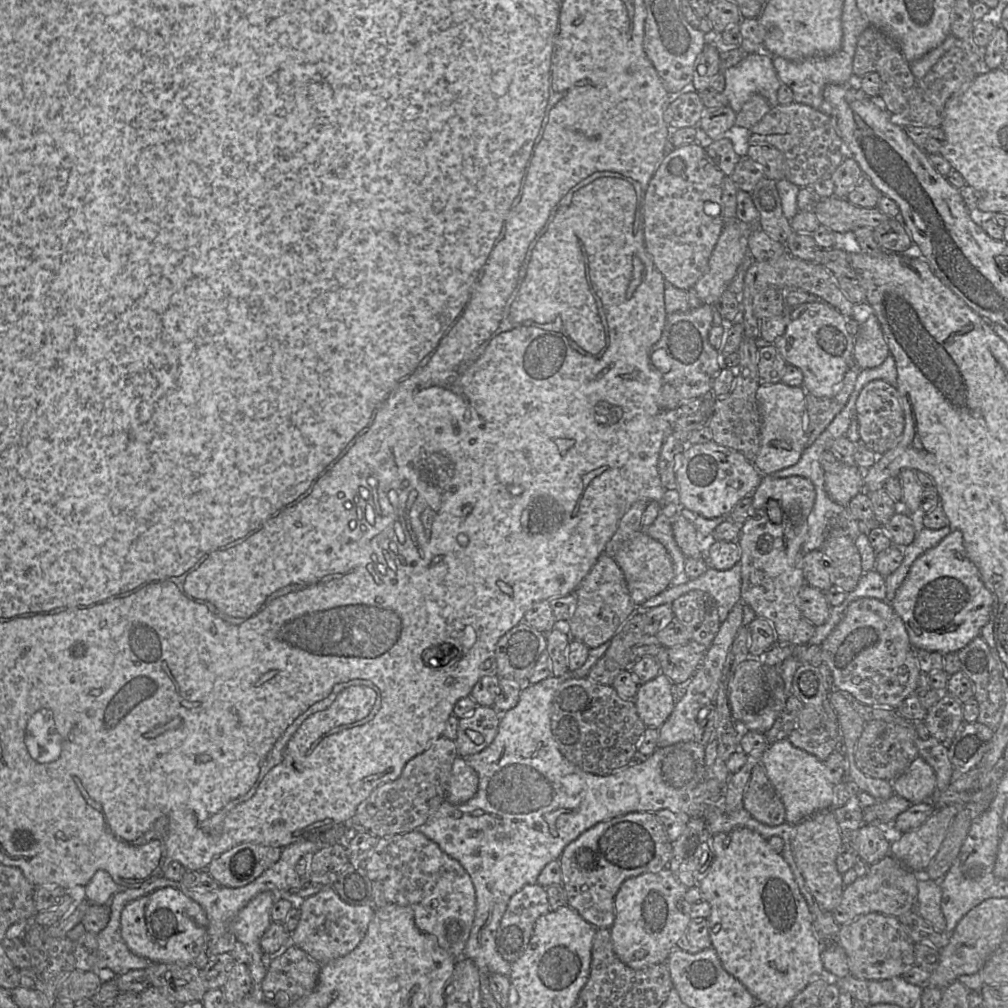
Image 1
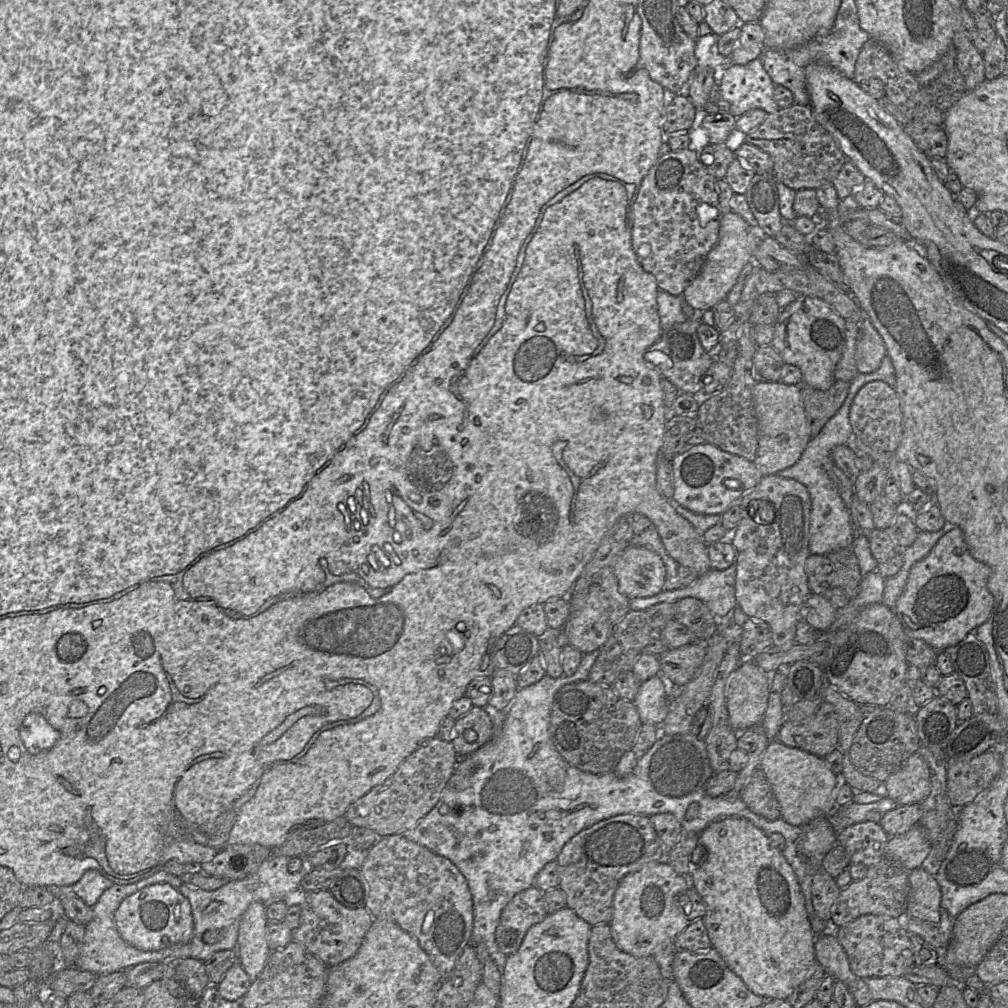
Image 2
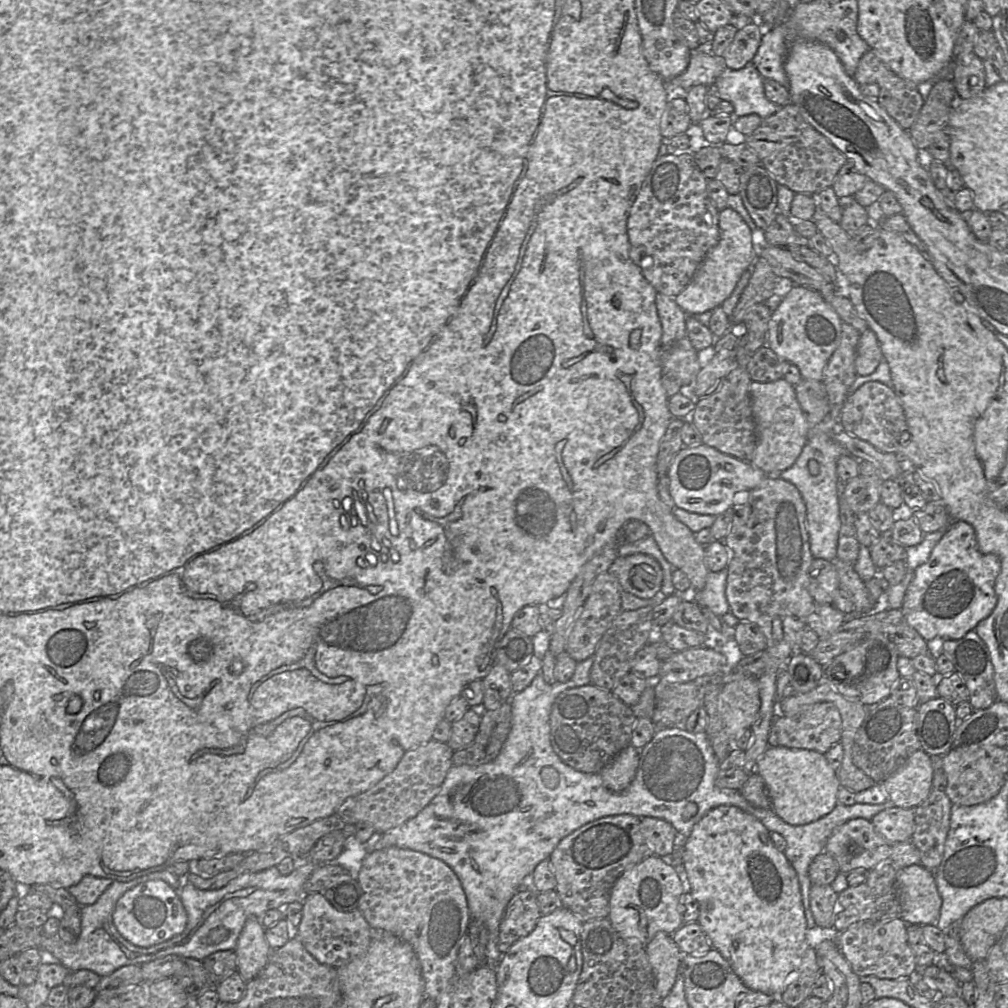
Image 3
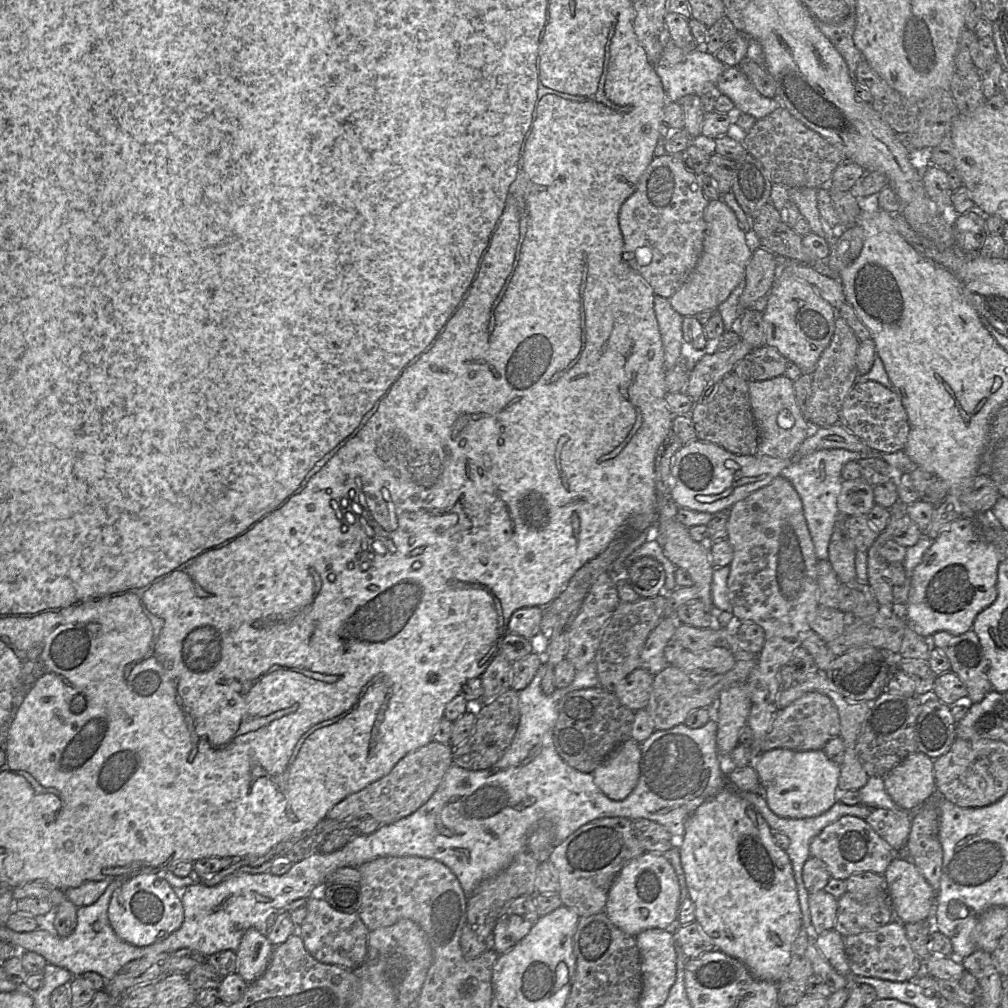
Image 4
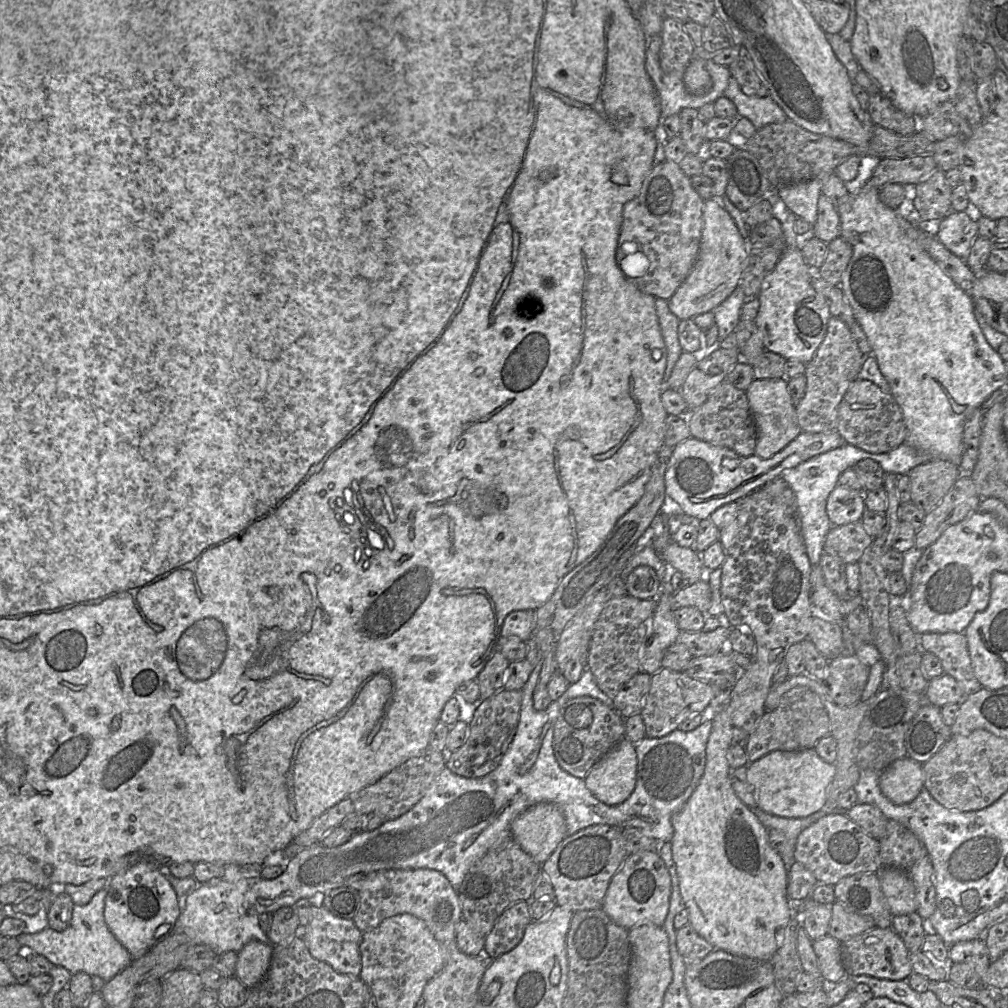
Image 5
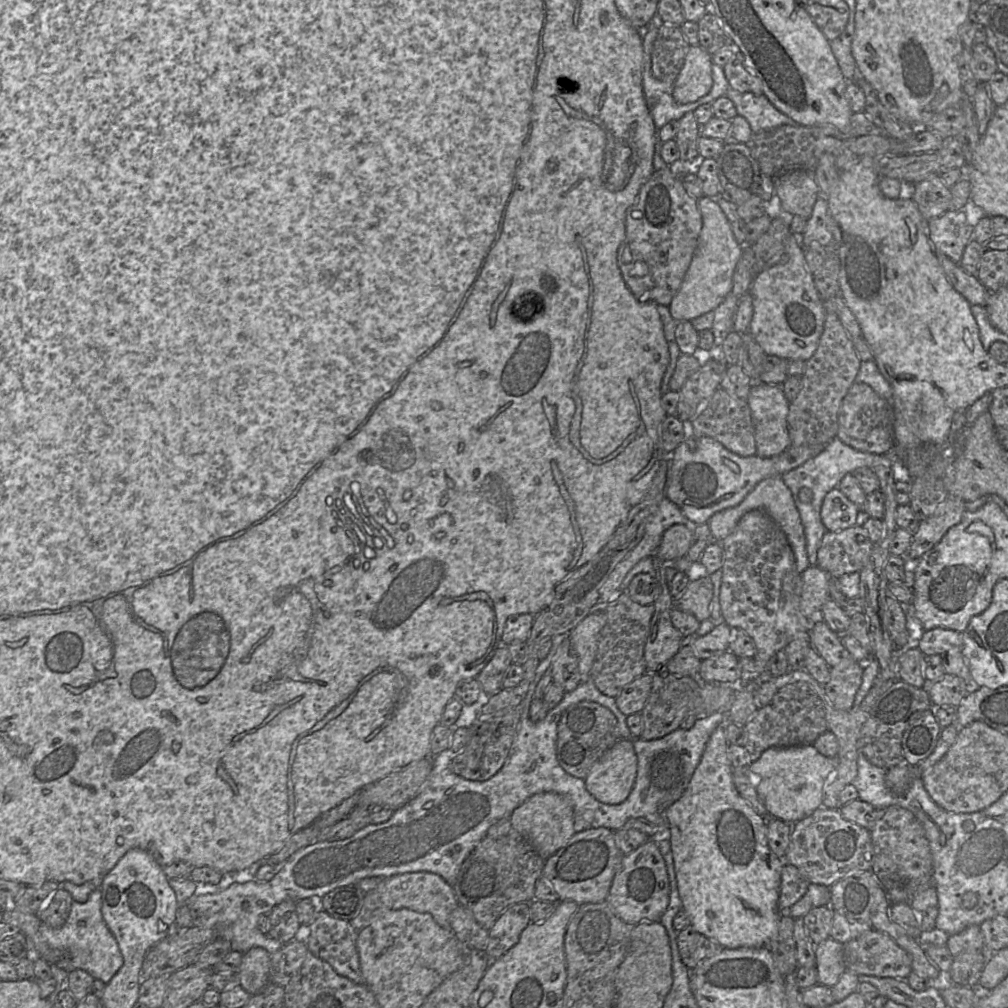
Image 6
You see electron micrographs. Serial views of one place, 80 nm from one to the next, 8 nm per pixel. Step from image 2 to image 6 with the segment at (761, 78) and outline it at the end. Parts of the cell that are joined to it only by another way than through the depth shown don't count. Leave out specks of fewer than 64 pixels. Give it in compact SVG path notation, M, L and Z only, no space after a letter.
M729 87L725 96L733 102L737 114L747 120L753 136L781 125L797 125L777 110L763 94L741 93Z

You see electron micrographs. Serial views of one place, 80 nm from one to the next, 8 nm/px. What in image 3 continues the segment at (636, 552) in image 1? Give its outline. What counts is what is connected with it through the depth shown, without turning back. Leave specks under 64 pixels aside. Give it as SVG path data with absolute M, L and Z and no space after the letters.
M646 554L618 556L611 569L622 589L639 598L658 598L663 583L663 570L658 561Z

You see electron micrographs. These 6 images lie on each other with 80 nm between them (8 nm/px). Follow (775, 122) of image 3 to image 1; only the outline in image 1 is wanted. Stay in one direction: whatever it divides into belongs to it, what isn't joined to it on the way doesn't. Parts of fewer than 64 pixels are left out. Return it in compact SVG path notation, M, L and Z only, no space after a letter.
M792 102L772 107L748 130L750 144L767 143L778 149L784 158L785 179L798 187L807 187L822 178L830 178L846 157L843 142L833 120L825 110Z

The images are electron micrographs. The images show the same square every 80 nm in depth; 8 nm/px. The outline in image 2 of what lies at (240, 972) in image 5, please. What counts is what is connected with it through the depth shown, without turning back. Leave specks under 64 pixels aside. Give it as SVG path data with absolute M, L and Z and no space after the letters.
M253 902L241 917L238 929L238 962L253 982L262 972L271 954L266 940L266 906Z

